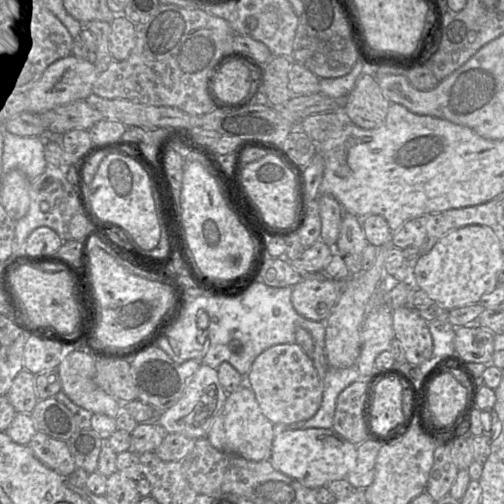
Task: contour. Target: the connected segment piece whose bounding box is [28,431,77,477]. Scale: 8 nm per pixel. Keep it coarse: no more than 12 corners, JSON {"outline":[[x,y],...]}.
{"outline":[[37,431],[28,446],[64,477],[77,468],[66,441]]}

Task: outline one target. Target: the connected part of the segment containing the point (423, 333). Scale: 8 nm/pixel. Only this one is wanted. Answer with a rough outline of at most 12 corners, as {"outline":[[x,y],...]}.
{"outline":[[407,306],[392,311],[406,362],[433,356],[428,322]]}

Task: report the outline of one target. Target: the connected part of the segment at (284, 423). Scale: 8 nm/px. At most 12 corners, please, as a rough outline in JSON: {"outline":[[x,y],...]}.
{"outline":[[274,345],[245,377],[276,427],[312,418],[323,398],[313,361]]}

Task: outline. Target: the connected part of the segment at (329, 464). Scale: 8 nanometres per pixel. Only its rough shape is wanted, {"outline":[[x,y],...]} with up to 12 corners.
{"outline":[[278,428],[276,470],[312,490],[346,479],[357,446],[333,428]]}

